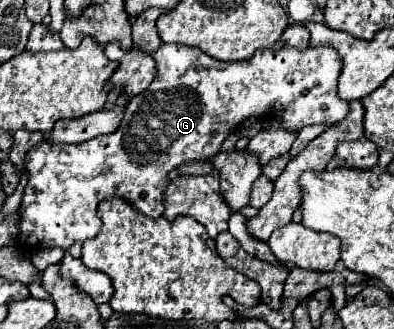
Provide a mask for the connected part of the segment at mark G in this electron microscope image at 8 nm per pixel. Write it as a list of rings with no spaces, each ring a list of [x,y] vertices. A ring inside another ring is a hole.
[[[171,43],[171,45],[161,45],[155,53],[153,59],[157,63],[157,75],[153,79],[153,83],[139,95],[135,95],[127,109],[125,109],[125,117],[119,125],[119,129],[111,135],[99,135],[95,139],[89,139],[87,143],[79,143],[79,145],[55,145],[51,141],[41,141],[39,145],[35,145],[29,153],[27,153],[27,163],[25,163],[25,171],[29,173],[29,183],[25,187],[25,195],[21,201],[21,235],[18,237],[17,245],[25,243],[26,247],[37,251],[39,247],[61,247],[61,249],[69,249],[75,241],[87,241],[91,237],[95,237],[95,233],[99,233],[99,217],[97,217],[97,205],[103,199],[111,199],[111,197],[121,197],[127,203],[135,205],[135,211],[147,215],[147,217],[161,217],[165,211],[165,201],[163,201],[163,193],[167,189],[167,185],[163,183],[167,179],[167,175],[177,169],[183,163],[189,161],[209,161],[209,157],[215,157],[221,151],[221,143],[223,139],[229,135],[229,131],[237,129],[247,117],[275,117],[281,119],[285,123],[285,127],[289,131],[299,131],[307,125],[315,125],[315,123],[323,123],[327,127],[337,125],[339,121],[343,121],[349,113],[349,101],[339,99],[337,95],[337,79],[341,73],[341,57],[337,53],[335,47],[325,45],[325,47],[305,47],[305,49],[291,49],[291,47],[283,47],[283,49],[257,49],[257,53],[253,53],[251,59],[247,61],[237,61],[237,63],[229,63],[229,61],[219,61],[213,59],[209,55],[205,55],[201,49],[195,47],[187,47],[187,45],[179,45],[179,43]]]

